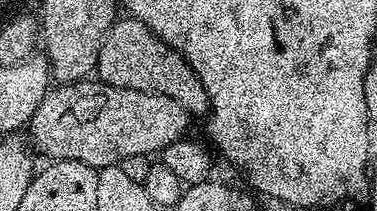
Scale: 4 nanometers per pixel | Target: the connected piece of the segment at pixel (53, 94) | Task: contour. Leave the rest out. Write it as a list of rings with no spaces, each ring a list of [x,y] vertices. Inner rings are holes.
[[[83,80],[58,84],[47,92],[30,117],[28,131],[34,137],[39,152],[47,154],[47,159],[83,161],[84,164],[101,168],[117,166],[125,163],[125,158],[138,158],[141,154],[157,155],[168,144],[187,137],[186,121],[186,110],[180,108],[176,100],[168,100],[168,96],[107,86],[101,80]]]

